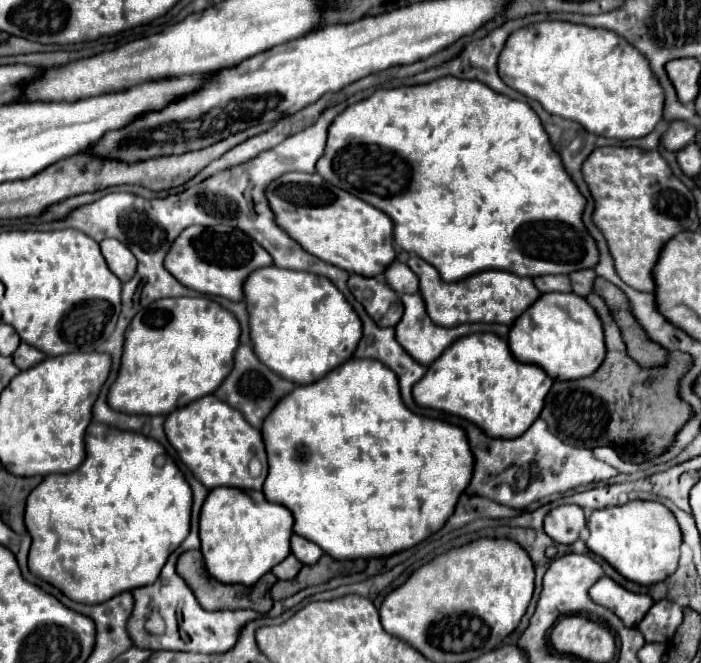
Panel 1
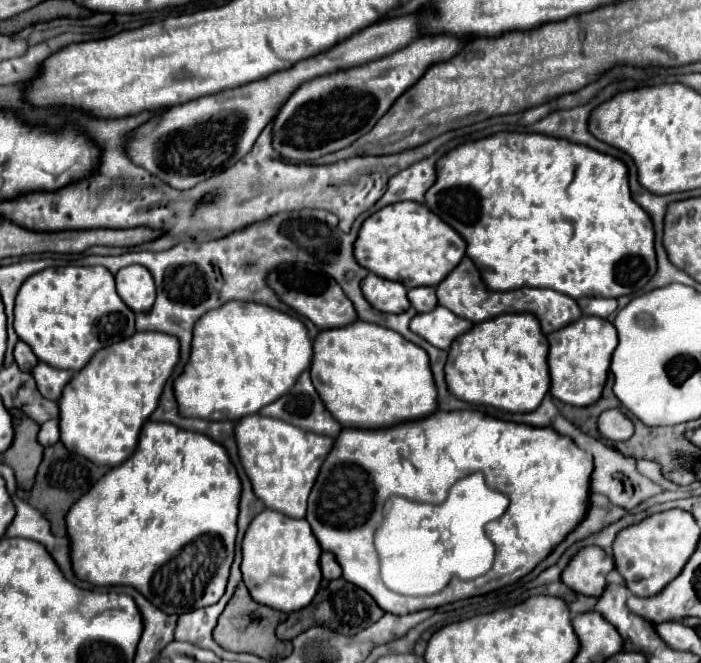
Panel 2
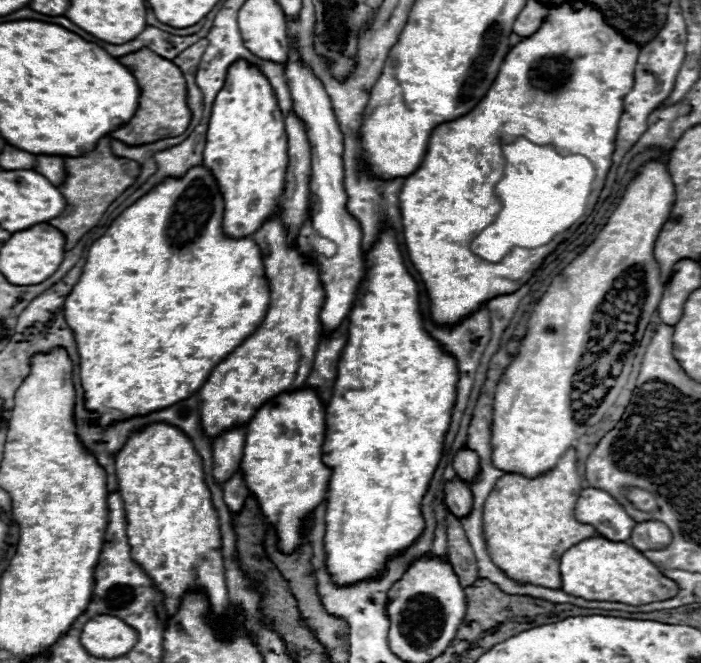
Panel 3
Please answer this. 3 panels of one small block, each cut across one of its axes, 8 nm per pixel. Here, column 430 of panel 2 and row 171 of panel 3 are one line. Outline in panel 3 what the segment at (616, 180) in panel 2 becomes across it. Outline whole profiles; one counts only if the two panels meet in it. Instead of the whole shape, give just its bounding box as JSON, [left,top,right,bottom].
[64,164,270,426]

